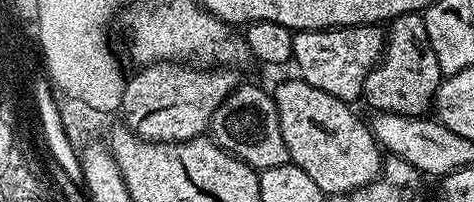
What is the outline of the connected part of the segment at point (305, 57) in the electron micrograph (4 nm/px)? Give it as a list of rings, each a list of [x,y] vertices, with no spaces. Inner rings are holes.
[[[364,25],[361,27],[333,27],[330,31],[297,31],[293,34],[293,67],[296,67],[298,78],[309,85],[317,85],[317,89],[325,89],[325,93],[333,93],[341,101],[354,104],[363,94],[365,77],[383,58],[385,46],[385,31],[379,25]]]

